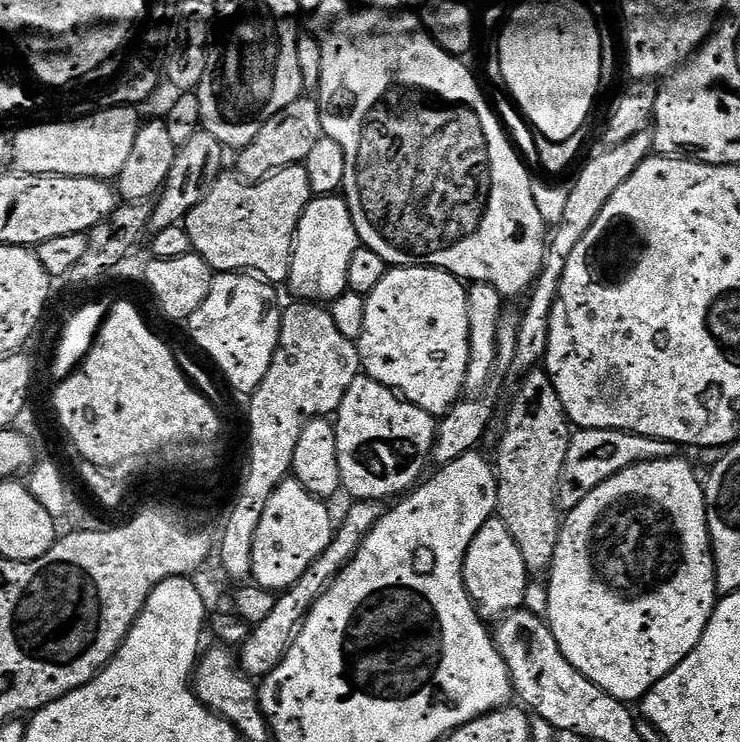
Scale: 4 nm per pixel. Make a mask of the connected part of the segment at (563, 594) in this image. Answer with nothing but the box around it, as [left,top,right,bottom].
[546,459,718,702]

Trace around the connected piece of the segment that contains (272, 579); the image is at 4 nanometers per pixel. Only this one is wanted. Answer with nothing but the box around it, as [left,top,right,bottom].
[252,478,334,593]

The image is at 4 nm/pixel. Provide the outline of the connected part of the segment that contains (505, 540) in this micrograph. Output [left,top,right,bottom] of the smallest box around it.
[464,518,530,622]

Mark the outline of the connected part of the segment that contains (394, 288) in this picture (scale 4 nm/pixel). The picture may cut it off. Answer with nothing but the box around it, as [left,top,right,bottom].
[358,267,470,418]

